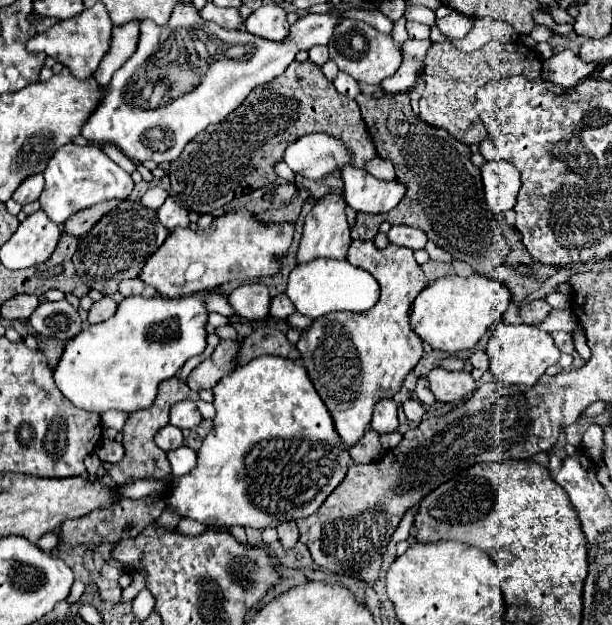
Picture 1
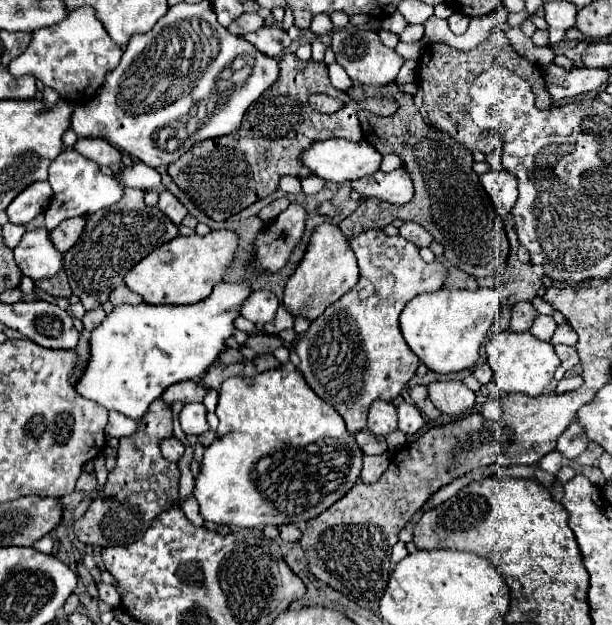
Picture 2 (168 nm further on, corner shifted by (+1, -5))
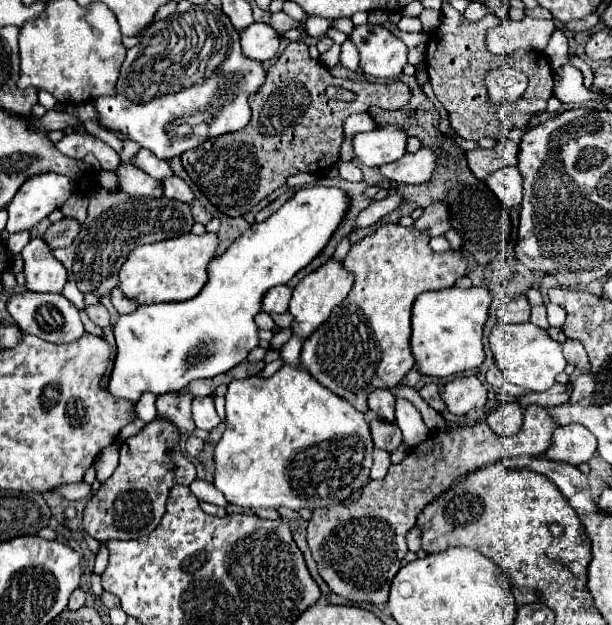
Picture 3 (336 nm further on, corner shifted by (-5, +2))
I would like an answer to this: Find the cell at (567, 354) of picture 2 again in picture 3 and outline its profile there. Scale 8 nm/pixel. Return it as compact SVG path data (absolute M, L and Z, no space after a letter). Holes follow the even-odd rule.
M567 339L567 341L563 343L563 353L565 353L567 363L571 363L571 365L575 365L575 367L579 367L579 369L585 369L585 367L589 365L585 347L583 347L579 341Z

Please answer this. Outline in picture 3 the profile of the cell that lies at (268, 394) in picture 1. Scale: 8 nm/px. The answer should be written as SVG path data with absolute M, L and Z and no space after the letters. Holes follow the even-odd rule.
M283 365L269 379L255 375L231 381L225 395L225 411L227 429L215 447L213 485L225 495L227 503L243 511L279 507L313 511L345 501L353 491L369 483L373 439L365 417L345 399L327 391L307 369Z

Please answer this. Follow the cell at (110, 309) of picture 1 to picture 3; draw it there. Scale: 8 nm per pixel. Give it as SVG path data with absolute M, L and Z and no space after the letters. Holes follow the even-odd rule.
M101 303L85 307L85 313L89 315L89 319L91 319L95 325L99 325L99 327L109 327L109 311L107 311Z

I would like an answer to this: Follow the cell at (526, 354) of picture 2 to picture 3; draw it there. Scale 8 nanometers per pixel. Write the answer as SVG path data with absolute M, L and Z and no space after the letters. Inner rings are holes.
M517 323L517 325L495 325L489 337L491 351L495 355L495 363L505 375L509 383L515 383L527 391L547 391L555 377L565 369L567 361L561 351L561 343L549 337L549 333L533 323Z

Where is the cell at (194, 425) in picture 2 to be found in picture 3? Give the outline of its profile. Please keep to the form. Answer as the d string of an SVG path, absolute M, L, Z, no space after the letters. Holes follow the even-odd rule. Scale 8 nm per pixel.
M195 397L193 399L193 421L199 429L211 431L221 423L221 419L215 413L213 397Z

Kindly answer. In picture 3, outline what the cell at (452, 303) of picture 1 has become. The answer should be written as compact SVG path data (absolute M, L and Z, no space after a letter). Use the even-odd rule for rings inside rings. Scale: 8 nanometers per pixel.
M449 287L441 291L421 293L413 303L411 315L411 347L415 363L423 375L449 377L475 369L483 363L483 325L489 317L489 307L493 301L493 291L487 287Z

